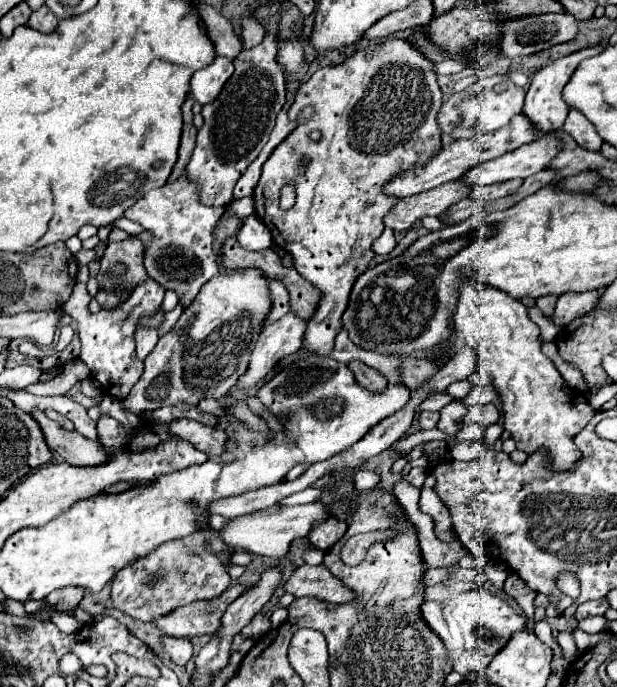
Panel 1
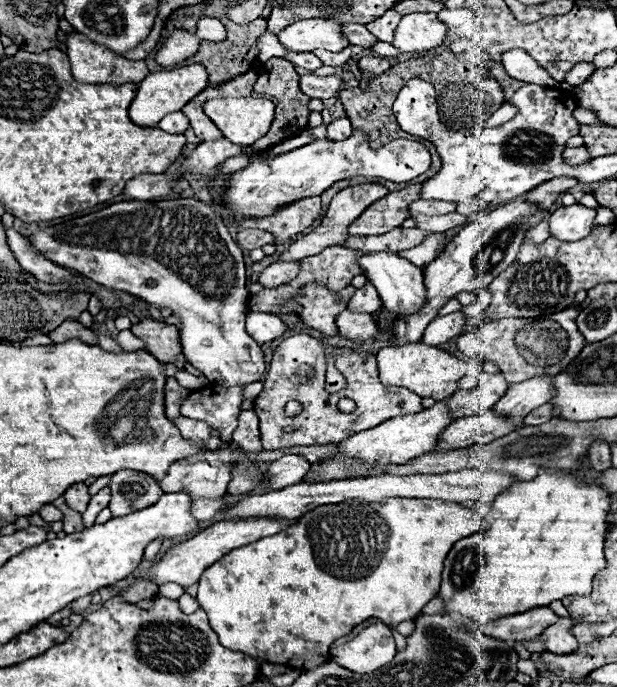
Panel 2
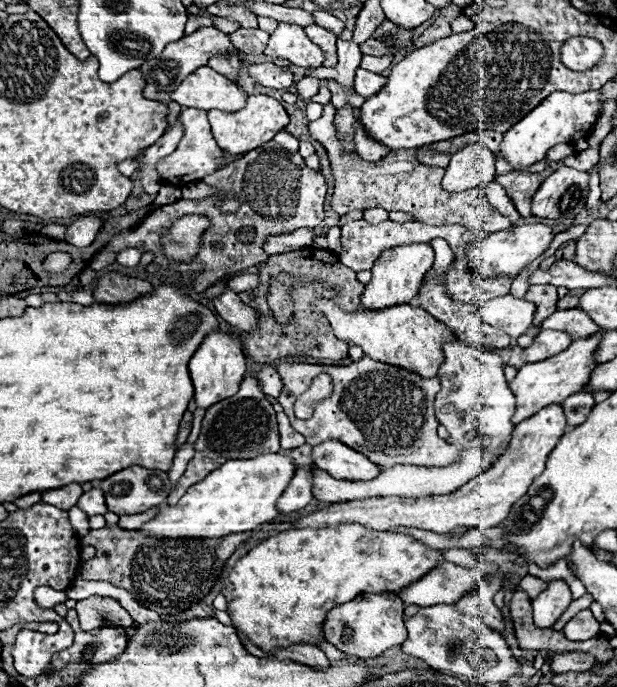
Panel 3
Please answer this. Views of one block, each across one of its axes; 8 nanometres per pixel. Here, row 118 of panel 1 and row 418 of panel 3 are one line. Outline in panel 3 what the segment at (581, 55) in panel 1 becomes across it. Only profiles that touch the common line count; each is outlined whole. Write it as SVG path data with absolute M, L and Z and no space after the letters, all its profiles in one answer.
M560 404L548 406L540 410L538 414L530 416L522 424L514 426L514 440L510 448L496 460L494 466L484 470L478 478L470 480L462 488L444 494L444 496L420 496L420 498L410 498L402 500L400 496L380 496L374 500L352 500L346 504L330 504L318 512L312 512L308 516L302 516L292 524L292 528L330 528L330 526L340 526L340 524L364 524L374 530L390 530L396 526L406 526L406 528L422 528L422 530L432 530L432 532L452 532L456 526L466 526L466 528L492 528L500 524L512 504L522 498L532 484L536 476L542 474L542 468L546 464L548 454L554 450L558 444L562 432L566 428L566 416L562 412Z

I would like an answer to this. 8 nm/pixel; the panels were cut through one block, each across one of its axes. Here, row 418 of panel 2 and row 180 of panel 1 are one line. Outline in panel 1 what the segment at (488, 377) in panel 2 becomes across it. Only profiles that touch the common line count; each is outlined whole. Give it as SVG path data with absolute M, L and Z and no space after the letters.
M454 180L454 182L442 184L438 188L432 188L430 192L402 198L384 216L384 226L394 232L406 232L424 216L444 214L452 204L466 198L470 192L472 192L470 186Z

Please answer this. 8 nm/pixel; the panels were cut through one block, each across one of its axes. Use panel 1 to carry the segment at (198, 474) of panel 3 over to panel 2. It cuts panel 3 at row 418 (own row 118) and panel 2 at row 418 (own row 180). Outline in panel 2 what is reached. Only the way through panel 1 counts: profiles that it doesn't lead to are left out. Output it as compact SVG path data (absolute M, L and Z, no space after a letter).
M210 384L206 388L194 390L180 406L182 416L202 420L210 428L218 430L224 442L230 442L230 432L238 424L238 412L242 404L242 386L222 388Z

